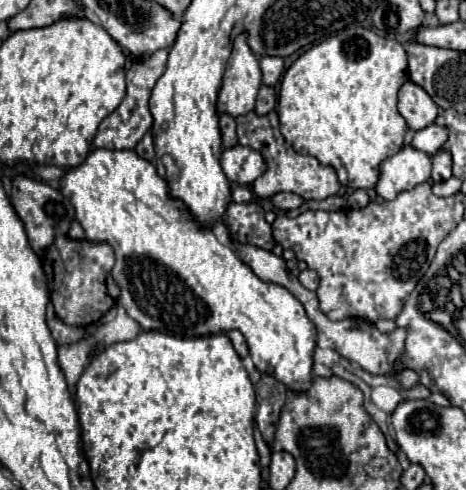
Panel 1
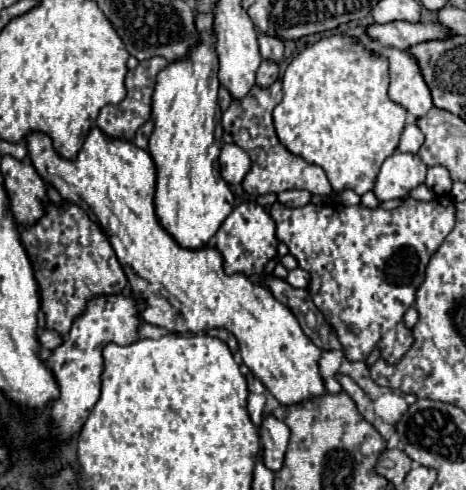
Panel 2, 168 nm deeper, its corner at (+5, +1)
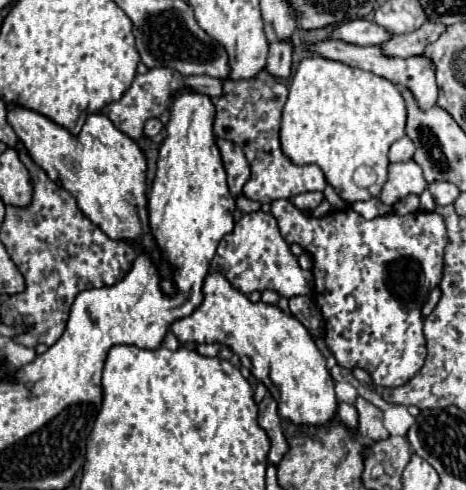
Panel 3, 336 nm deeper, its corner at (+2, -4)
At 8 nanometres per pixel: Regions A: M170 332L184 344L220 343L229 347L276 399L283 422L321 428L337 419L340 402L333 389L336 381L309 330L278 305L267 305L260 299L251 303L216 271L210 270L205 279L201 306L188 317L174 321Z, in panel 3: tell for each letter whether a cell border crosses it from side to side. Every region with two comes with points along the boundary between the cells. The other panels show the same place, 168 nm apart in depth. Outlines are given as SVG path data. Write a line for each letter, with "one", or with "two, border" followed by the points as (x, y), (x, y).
A: one

